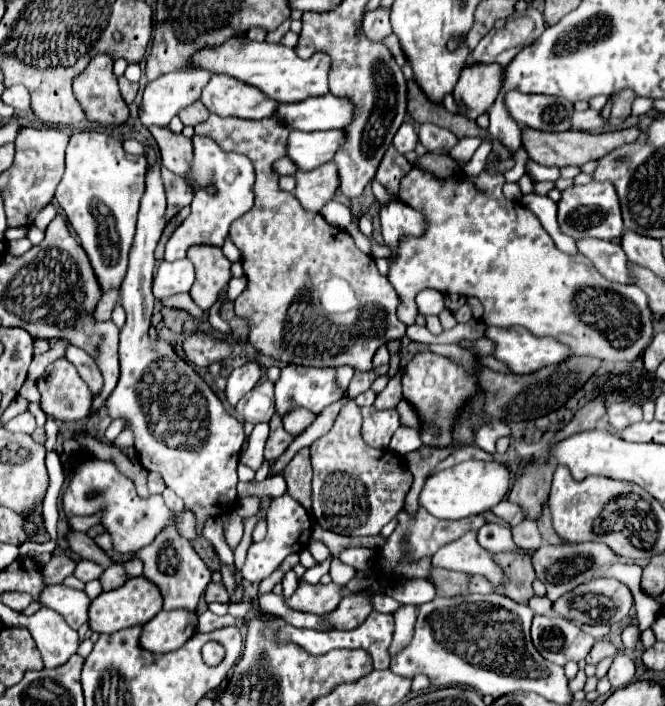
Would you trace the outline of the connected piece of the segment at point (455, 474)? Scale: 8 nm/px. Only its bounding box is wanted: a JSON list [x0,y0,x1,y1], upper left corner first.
[418,460,510,520]

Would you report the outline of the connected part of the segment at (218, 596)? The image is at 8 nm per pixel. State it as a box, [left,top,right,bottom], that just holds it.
[204,582,228,602]

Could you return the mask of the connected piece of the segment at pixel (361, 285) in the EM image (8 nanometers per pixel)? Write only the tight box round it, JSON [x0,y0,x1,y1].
[194,114,406,372]

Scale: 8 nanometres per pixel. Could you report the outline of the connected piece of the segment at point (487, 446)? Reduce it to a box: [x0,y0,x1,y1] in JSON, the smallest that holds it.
[475,422,510,455]

